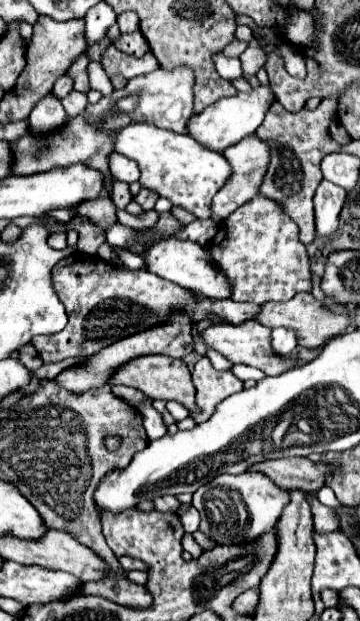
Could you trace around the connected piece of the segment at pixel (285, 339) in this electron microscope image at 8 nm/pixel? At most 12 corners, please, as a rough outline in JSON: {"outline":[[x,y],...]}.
{"outline":[[272,329],[272,347],[288,355],[298,347],[292,329]]}

